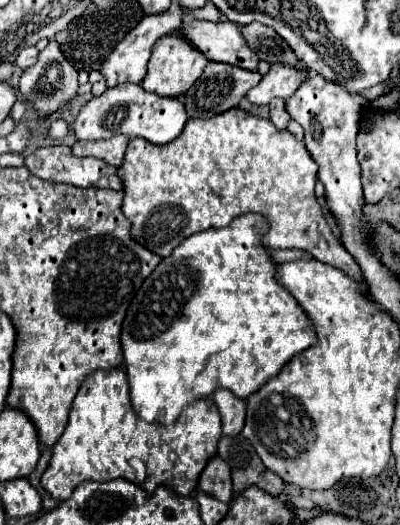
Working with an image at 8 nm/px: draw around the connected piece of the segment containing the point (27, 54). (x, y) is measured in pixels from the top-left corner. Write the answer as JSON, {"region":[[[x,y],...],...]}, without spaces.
{"region":[[[26,47],[20,51],[20,55],[16,57],[16,65],[20,69],[26,69],[26,67],[32,67],[38,59],[38,49],[36,47]]]}

